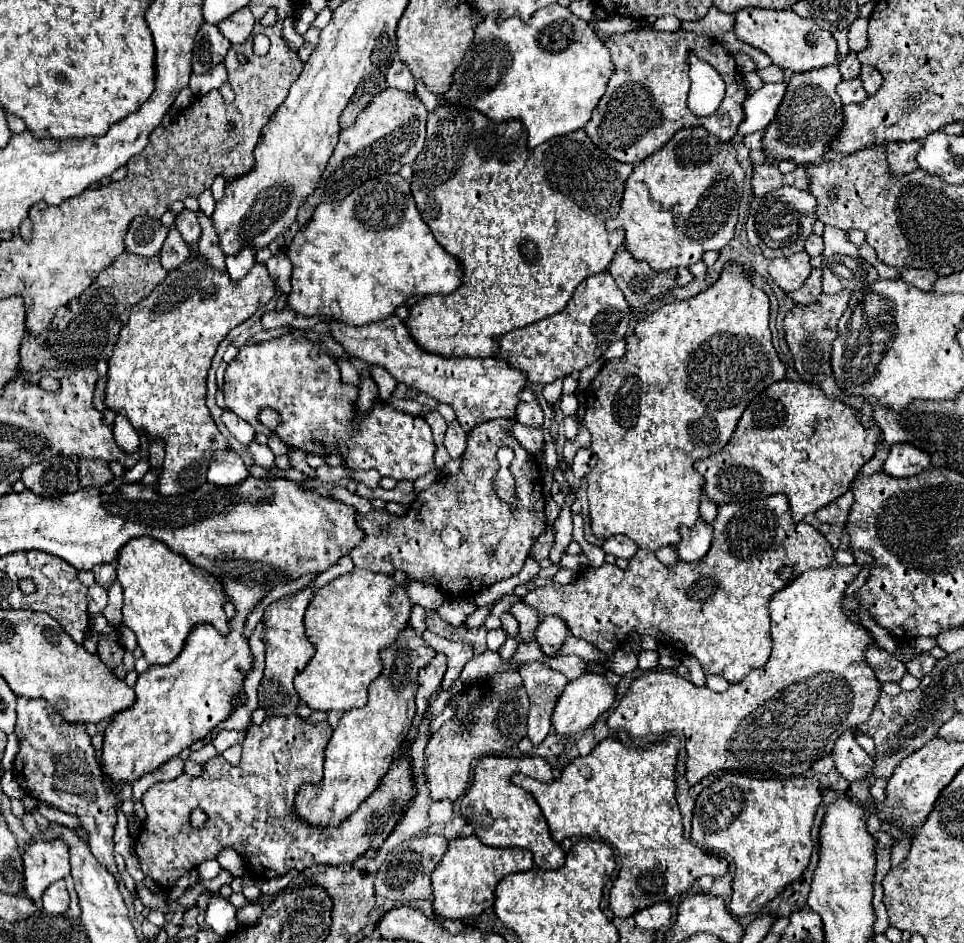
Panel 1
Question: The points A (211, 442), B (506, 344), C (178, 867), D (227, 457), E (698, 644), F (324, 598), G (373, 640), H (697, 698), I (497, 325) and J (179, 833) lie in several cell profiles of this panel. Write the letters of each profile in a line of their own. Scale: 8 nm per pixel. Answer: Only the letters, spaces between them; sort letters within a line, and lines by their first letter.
A
B
C J
D
E
F G
H
I

